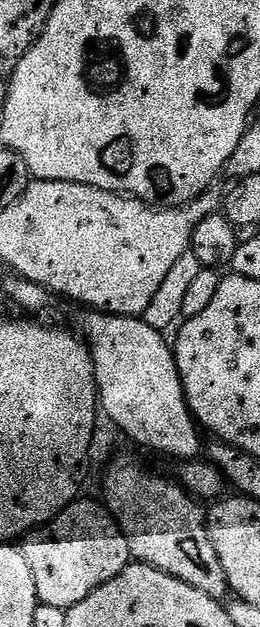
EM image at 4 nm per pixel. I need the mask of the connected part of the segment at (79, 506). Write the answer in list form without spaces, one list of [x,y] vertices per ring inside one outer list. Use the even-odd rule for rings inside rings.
[[[75,500],[66,506],[49,526],[25,538],[21,546],[28,559],[28,567],[36,578],[36,595],[39,602],[48,607],[60,607],[69,611],[73,605],[88,599],[92,591],[99,589],[104,583],[116,579],[120,571],[124,571],[131,564],[128,539],[124,539],[122,529],[110,515],[110,510],[98,505],[94,501]]]

